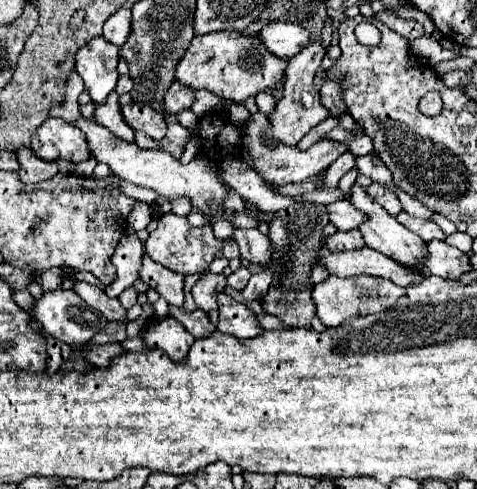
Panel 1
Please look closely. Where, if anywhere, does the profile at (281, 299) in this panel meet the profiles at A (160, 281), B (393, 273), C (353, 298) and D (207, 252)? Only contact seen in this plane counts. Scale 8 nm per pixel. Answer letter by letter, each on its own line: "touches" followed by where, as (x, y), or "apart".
A: apart
B: touches (323, 267)
C: touches (311, 295)
D: apart

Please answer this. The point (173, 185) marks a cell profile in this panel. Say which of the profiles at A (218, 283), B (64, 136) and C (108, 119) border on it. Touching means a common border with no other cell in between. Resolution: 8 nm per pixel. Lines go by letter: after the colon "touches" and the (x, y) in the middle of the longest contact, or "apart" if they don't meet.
A: apart
B: touches (85, 136)
C: touches (112, 132)

